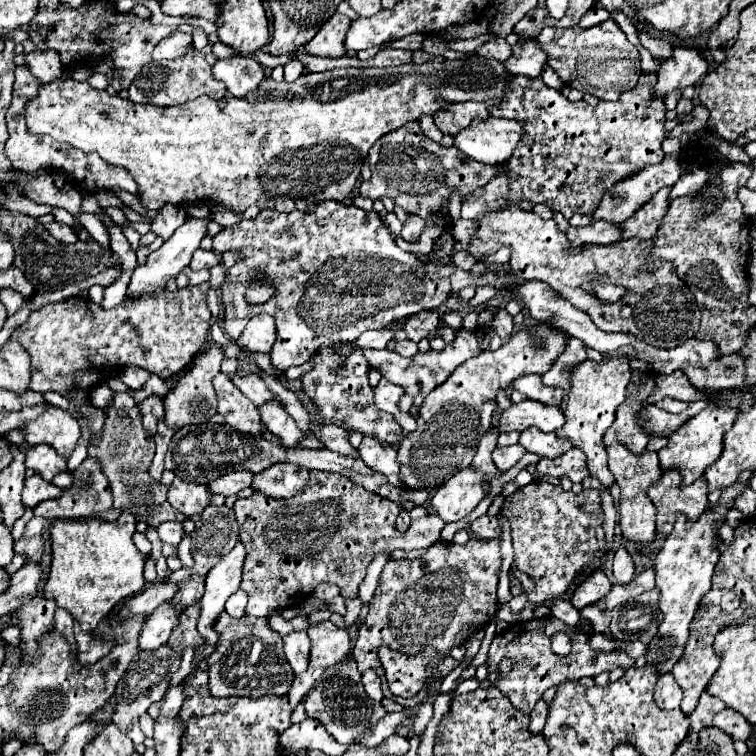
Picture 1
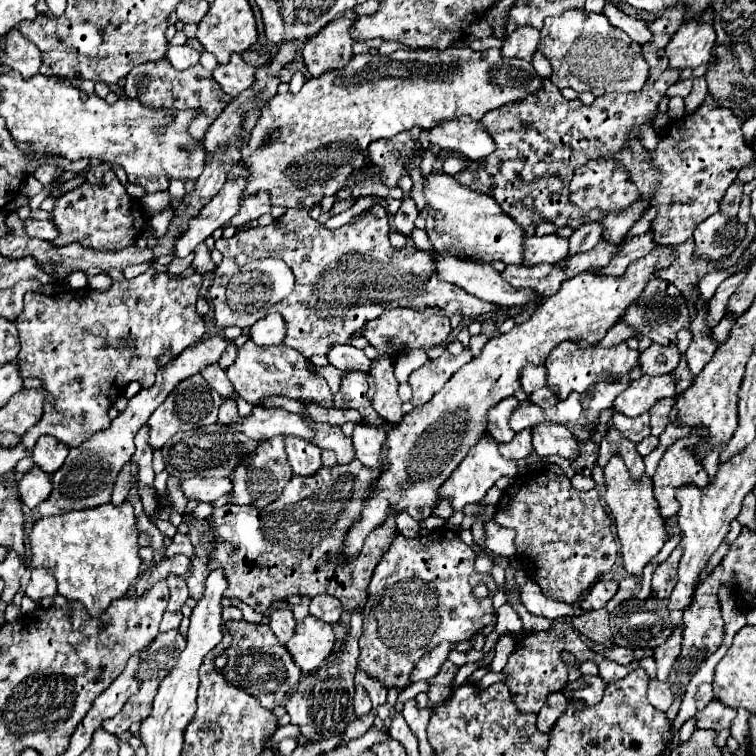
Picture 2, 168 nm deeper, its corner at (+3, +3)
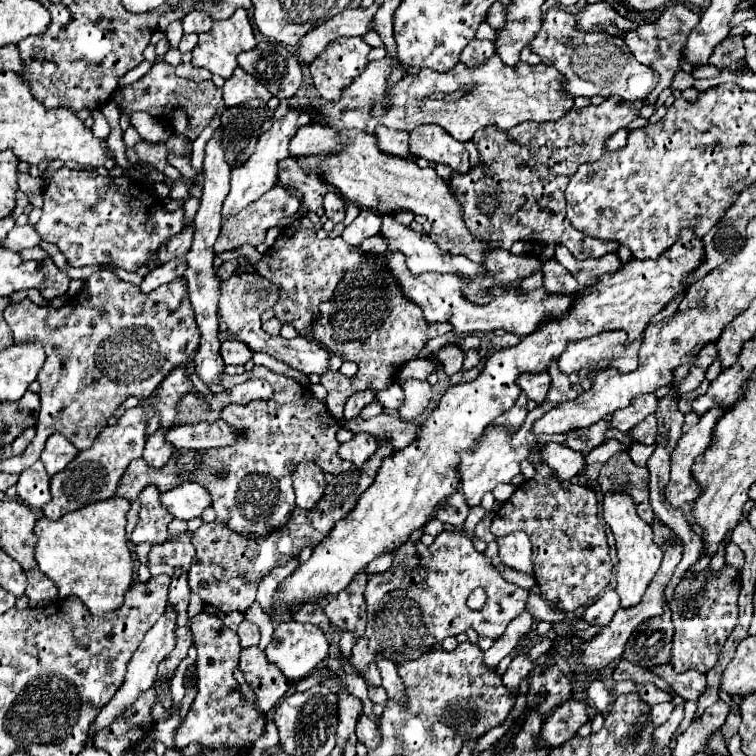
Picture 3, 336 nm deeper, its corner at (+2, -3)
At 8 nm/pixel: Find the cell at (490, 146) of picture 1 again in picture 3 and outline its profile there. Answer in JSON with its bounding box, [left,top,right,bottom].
[409,124,469,172]

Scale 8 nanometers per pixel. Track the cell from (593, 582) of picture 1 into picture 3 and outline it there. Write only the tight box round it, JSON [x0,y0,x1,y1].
[583,590,619,626]

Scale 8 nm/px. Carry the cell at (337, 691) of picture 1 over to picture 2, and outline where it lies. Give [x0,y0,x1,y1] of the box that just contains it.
[286,612,362,742]

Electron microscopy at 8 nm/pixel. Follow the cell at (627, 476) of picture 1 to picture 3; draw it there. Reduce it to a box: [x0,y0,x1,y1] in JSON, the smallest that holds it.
[603,492,663,608]

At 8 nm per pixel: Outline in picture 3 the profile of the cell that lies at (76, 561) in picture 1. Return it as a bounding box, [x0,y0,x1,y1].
[35,496,133,618]

